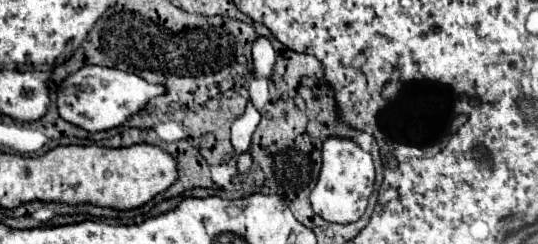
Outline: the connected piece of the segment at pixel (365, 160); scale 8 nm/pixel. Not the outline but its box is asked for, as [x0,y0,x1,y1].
[310,137,374,223]

